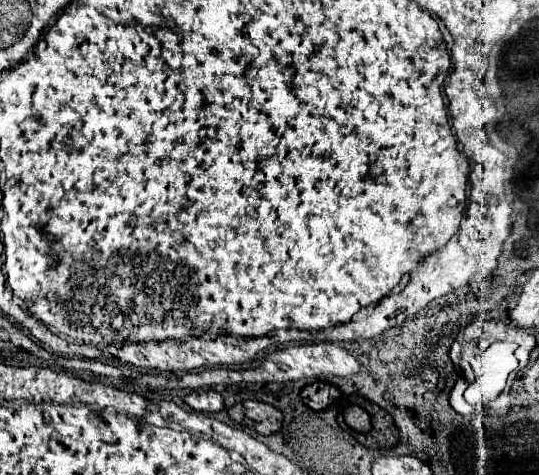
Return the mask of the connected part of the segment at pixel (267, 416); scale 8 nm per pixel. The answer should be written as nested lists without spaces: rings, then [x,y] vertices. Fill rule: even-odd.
[[[248,400],[248,402],[240,402],[234,408],[228,410],[230,418],[238,424],[244,422],[244,418],[250,418],[254,424],[252,428],[258,434],[274,434],[276,430],[280,430],[282,424],[282,414],[280,410],[276,410],[270,404],[264,402],[256,402],[256,400]]]

